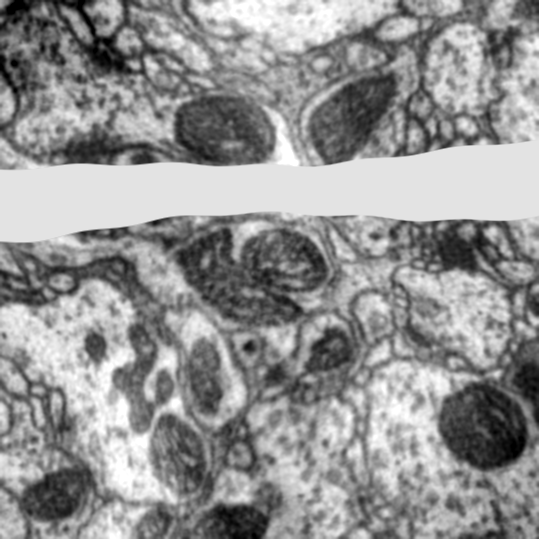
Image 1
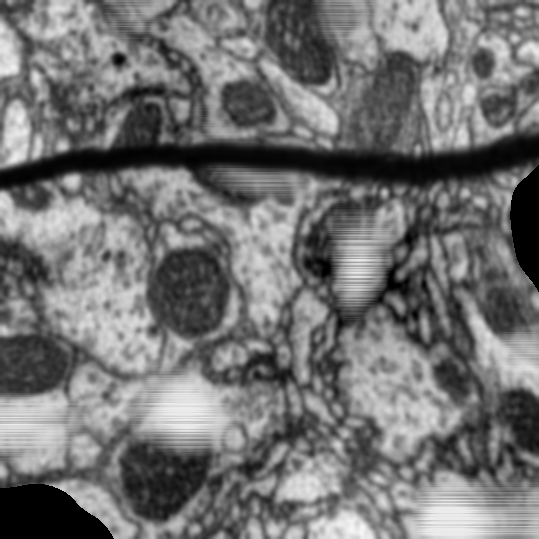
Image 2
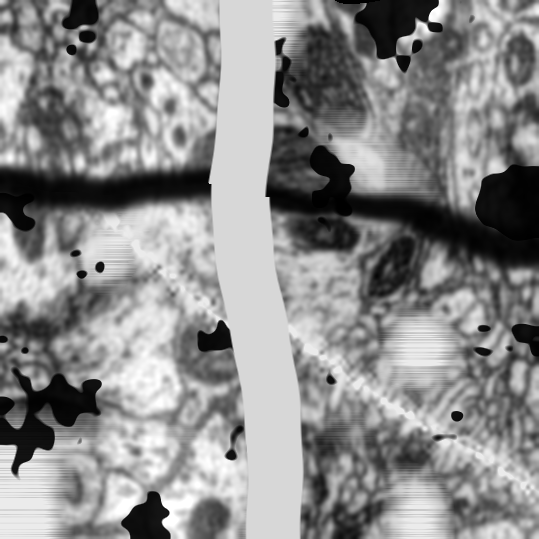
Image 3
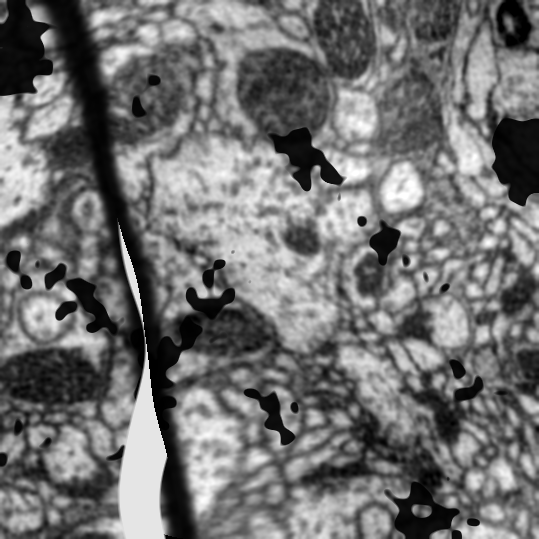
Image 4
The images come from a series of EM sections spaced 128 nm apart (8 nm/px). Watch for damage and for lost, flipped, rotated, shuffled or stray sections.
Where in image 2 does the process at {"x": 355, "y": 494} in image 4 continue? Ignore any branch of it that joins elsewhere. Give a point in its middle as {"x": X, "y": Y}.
{"x": 274, "y": 529}

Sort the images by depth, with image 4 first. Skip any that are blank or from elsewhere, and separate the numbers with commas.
4, 3, 2, 1

